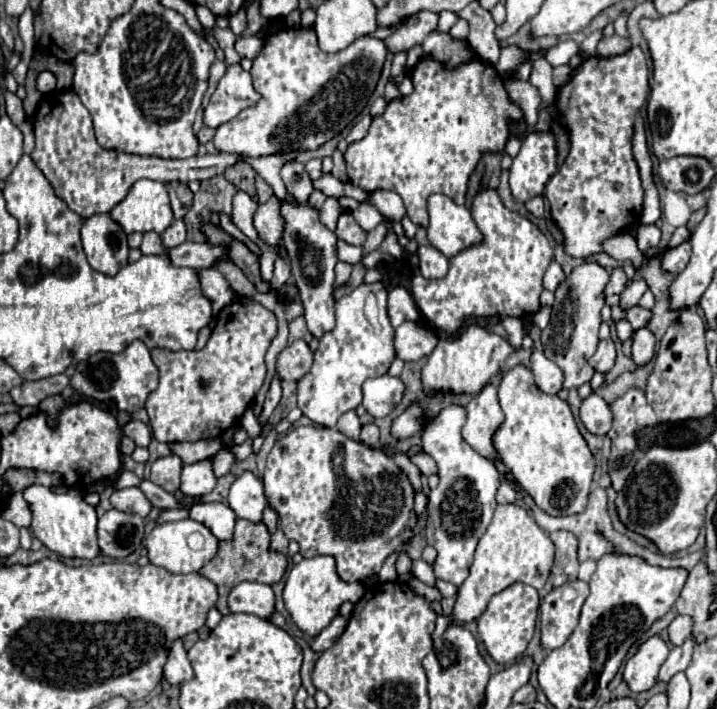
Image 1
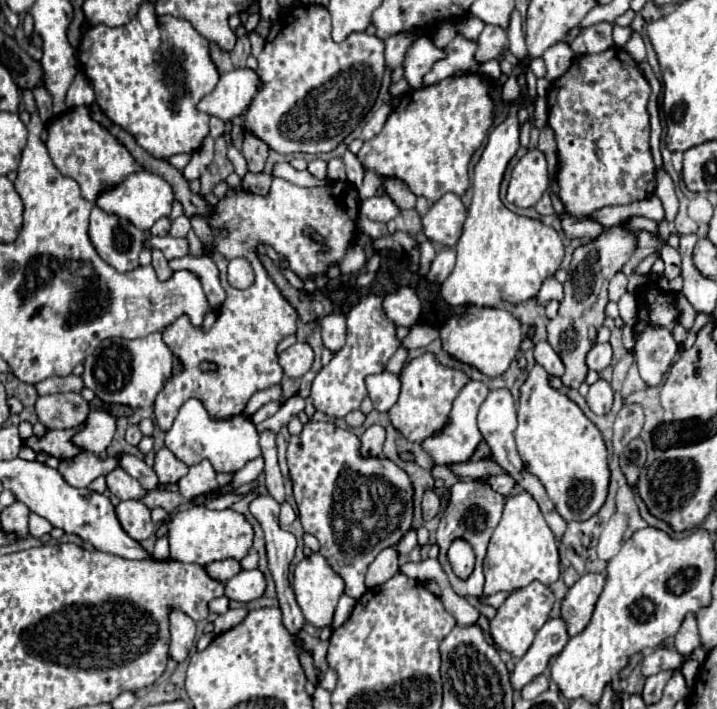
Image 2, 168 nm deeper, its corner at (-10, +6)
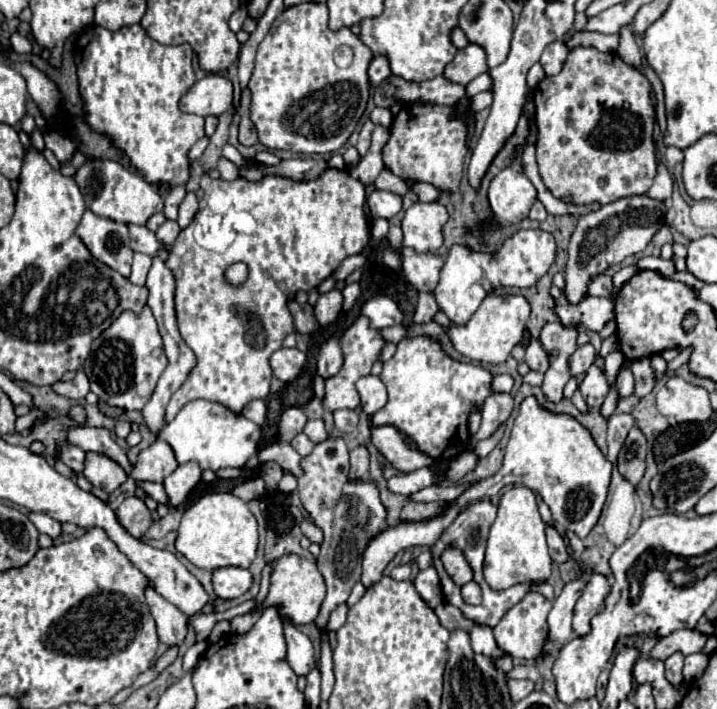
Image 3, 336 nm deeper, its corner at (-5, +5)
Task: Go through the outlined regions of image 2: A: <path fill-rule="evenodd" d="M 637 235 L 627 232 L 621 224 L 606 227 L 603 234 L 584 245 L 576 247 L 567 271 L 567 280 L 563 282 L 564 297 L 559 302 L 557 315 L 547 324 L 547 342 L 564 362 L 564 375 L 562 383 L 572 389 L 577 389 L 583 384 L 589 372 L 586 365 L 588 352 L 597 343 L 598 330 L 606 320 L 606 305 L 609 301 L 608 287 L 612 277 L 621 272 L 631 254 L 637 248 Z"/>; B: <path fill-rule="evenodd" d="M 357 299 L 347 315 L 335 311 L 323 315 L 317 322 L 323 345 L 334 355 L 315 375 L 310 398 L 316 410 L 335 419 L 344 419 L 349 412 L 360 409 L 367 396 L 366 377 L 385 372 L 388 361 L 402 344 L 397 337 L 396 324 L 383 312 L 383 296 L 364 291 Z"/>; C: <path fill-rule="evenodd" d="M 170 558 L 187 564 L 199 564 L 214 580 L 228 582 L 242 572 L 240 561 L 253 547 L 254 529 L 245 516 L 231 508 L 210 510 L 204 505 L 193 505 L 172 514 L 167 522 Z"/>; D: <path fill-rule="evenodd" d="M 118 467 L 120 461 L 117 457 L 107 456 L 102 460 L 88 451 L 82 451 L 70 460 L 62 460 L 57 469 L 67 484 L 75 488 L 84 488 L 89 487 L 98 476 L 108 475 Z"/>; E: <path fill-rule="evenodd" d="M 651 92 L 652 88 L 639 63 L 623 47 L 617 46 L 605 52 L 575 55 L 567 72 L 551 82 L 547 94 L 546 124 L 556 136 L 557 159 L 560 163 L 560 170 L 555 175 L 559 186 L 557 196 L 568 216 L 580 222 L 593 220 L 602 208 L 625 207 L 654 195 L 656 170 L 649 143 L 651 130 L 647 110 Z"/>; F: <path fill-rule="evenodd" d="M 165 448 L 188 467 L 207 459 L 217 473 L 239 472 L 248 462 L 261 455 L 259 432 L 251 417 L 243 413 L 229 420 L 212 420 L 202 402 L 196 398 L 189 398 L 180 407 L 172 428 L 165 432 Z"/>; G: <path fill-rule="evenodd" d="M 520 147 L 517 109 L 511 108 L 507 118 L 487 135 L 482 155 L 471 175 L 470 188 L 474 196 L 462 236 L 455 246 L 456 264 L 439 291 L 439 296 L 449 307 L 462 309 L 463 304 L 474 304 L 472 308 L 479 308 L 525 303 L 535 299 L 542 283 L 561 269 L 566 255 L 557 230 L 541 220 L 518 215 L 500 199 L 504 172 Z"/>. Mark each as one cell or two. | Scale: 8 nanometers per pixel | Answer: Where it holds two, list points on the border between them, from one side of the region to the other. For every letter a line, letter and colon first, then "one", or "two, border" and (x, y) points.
A: one
B: two, border (347, 315), (345, 340), (333, 353)
C: two, border (238, 561), (233, 557), (226, 557), (211, 561), (204, 566)
D: one
E: one
F: one
G: one

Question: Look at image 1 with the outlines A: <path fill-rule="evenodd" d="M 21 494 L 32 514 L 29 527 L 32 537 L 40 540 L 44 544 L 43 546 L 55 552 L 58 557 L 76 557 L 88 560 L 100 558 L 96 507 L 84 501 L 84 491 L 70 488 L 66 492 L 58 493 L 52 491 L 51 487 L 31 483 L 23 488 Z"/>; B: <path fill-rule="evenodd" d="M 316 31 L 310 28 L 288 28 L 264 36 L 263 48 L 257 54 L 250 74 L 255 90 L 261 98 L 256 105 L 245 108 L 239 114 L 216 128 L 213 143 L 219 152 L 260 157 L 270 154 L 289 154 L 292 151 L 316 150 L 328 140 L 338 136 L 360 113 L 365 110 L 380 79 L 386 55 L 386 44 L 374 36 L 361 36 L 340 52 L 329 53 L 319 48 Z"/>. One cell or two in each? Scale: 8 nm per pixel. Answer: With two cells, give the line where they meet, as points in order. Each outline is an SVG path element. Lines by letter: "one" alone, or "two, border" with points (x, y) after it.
A: one
B: one

